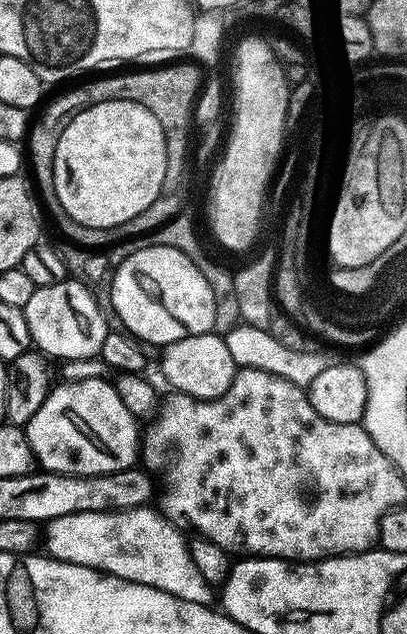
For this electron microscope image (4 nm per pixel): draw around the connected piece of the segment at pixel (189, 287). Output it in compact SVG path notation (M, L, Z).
M147 246L134 252L115 267L110 278L112 306L124 321L123 329L141 343L153 342L157 348L169 346L191 334L213 333L216 324L216 294L210 288L206 276L178 248L169 246Z

